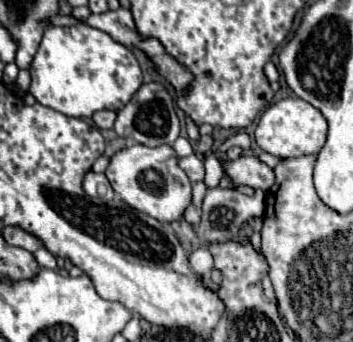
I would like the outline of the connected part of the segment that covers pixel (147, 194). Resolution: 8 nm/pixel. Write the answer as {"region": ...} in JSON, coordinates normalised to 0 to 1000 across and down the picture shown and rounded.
{"region":[[[380,418],[363,436],[346,436],[329,453],[317,453],[312,482],[300,494],[300,518],[317,535],[323,558],[368,605],[459,652],[493,652],[521,629],[521,611],[544,588],[544,529],[504,488],[504,471],[510,459],[482,424],[414,430],[414,424]]]}

